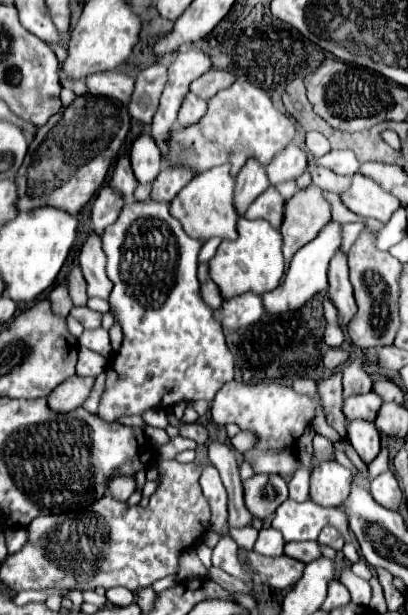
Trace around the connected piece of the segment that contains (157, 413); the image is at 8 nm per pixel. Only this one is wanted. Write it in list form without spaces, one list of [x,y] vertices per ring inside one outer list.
[[[147,409],[141,417],[143,417],[143,421],[145,421],[147,425],[161,427],[161,429],[167,427],[167,415],[165,415],[163,409]]]

